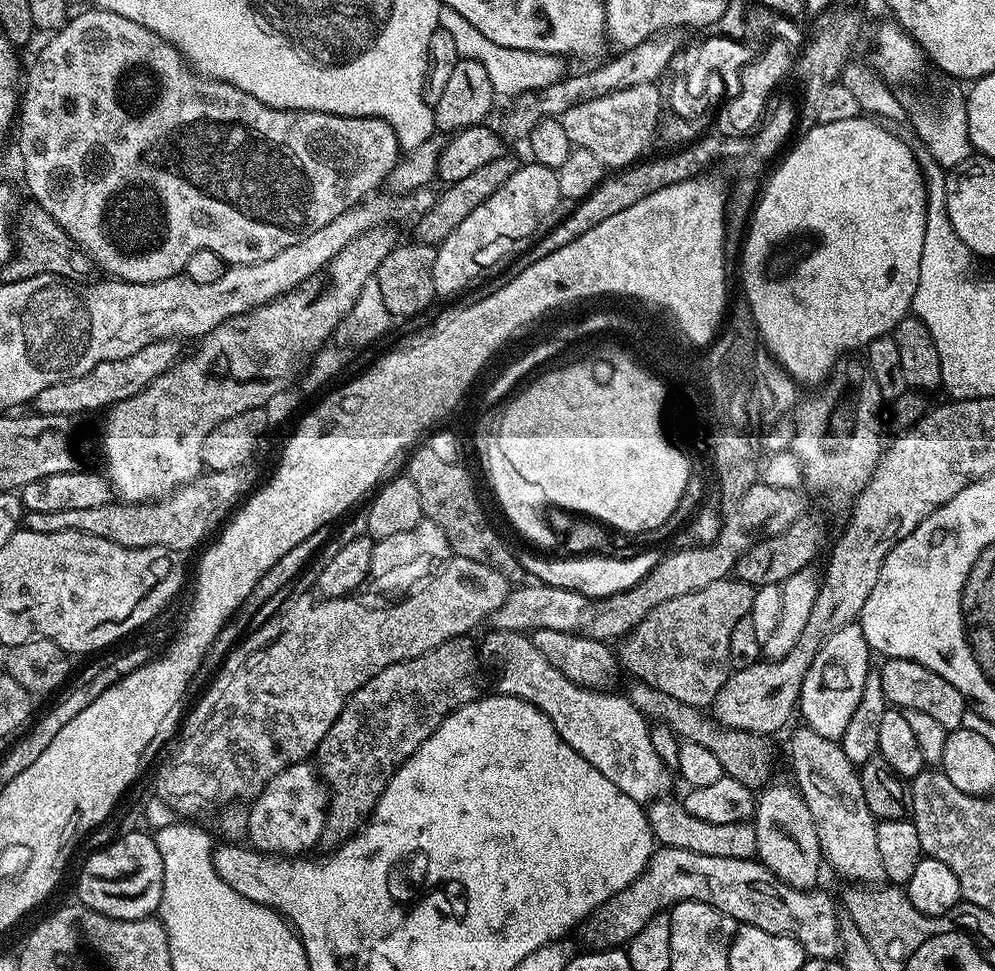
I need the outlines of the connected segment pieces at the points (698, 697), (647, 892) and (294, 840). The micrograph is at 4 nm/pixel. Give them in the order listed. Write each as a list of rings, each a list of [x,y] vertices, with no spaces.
[[[727,578],[654,606],[619,641],[621,644],[620,648],[618,647],[618,660],[623,671],[625,668],[632,675],[630,677],[637,681],[644,681],[666,694],[673,695],[679,703],[701,710],[707,709],[729,678],[732,663],[730,634],[734,634],[737,622],[748,615],[755,593],[756,588],[745,580]]]
[[[660,846],[653,851],[648,865],[644,867],[644,873],[634,882],[630,882],[626,890],[607,900],[597,912],[592,913],[586,921],[586,927],[600,942],[624,946],[657,913],[671,909],[673,904],[681,904],[683,900],[702,900],[717,908],[733,922],[763,928],[766,924],[764,919],[768,916],[767,910],[764,909],[764,896],[770,907],[784,912],[795,906],[796,899],[802,896],[802,892],[801,889],[777,880],[772,871],[765,868],[756,858],[718,858],[694,854],[681,848]]]
[[[301,762],[286,766],[282,774],[274,774],[270,782],[260,791],[255,800],[251,801],[246,812],[246,836],[252,839],[251,847],[265,854],[288,854],[293,850],[308,850],[325,833],[326,817],[328,815],[328,801],[330,799],[330,789],[322,779],[317,765],[312,762]]]

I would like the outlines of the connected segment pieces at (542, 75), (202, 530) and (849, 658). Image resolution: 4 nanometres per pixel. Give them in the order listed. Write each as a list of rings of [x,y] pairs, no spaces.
[[[441,7],[438,12],[439,27],[446,30],[446,34],[451,34],[454,38],[454,46],[458,46],[458,54],[465,60],[482,62],[486,66],[486,74],[490,74],[492,89],[497,97],[513,98],[521,92],[532,91],[558,83],[566,76],[564,64],[559,55],[550,52],[531,52],[530,50],[518,50],[517,48],[507,48],[498,46],[498,42],[490,42],[486,34],[482,34],[479,29],[470,26],[462,14],[453,8]]]
[[[245,466],[229,472],[205,471],[192,483],[149,503],[109,502],[90,509],[30,512],[26,516],[26,527],[35,532],[78,530],[127,548],[169,548],[172,552],[188,552],[195,544],[203,545],[209,539],[208,532],[215,533],[237,507],[241,497],[257,483],[250,469]]]
[[[853,622],[842,626],[834,634],[824,637],[810,670],[800,687],[799,715],[804,715],[803,723],[818,730],[826,738],[839,741],[844,735],[851,715],[858,708],[858,698],[862,696],[862,686],[870,671],[868,665],[870,649],[862,634],[859,623]]]

